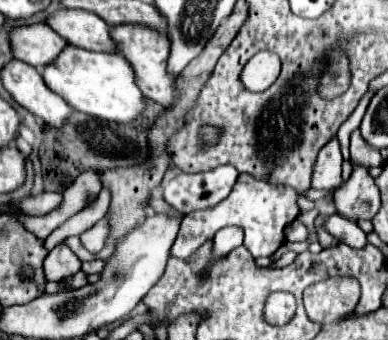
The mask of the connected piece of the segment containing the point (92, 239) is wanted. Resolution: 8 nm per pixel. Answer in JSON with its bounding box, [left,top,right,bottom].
[80,218,109,254]

